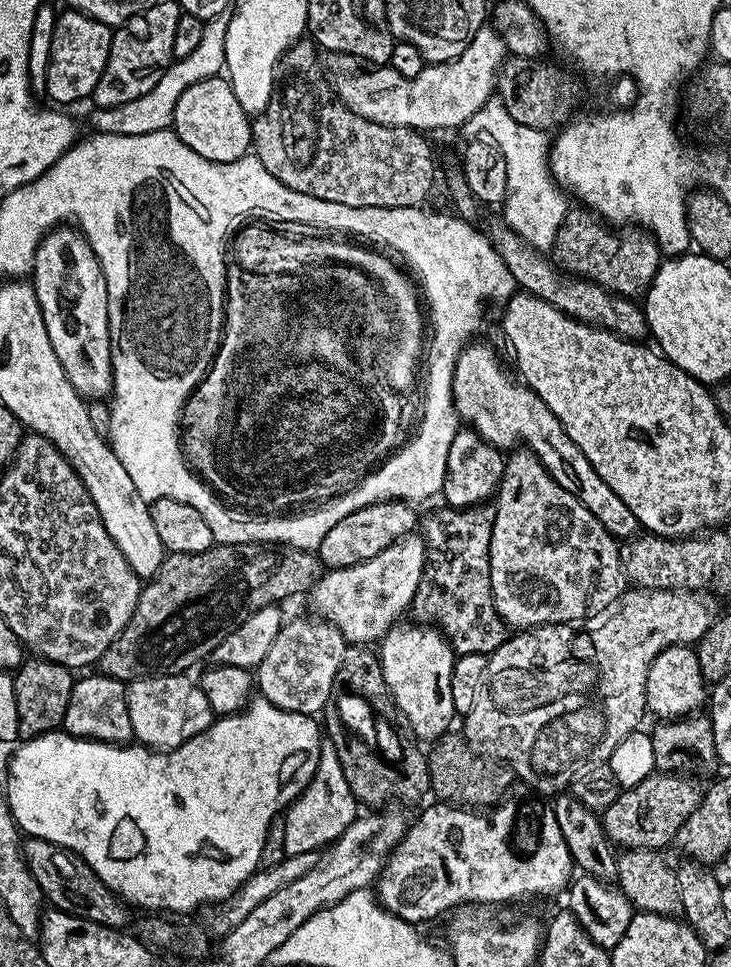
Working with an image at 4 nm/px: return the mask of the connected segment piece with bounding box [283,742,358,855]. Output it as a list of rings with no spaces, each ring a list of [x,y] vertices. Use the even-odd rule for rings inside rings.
[[[331,742],[321,743],[312,781],[283,813],[286,826],[285,853],[296,855],[323,849],[329,842],[336,841],[356,821],[357,815],[358,801],[346,782],[346,774],[342,774],[342,762],[338,762],[338,754]]]

